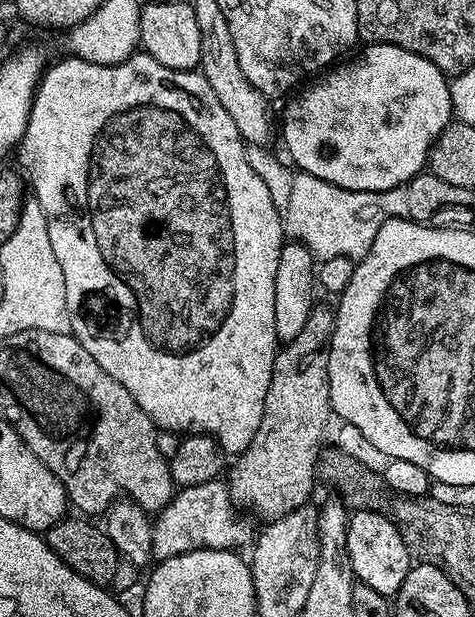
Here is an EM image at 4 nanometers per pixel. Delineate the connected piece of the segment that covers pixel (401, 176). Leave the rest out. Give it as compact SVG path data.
M372 43L365 50L366 52L359 57L358 63L343 62L341 65L338 65L343 65L343 67L335 66L333 69L327 70L321 76L323 79L319 83L312 84L303 95L295 94L293 96L295 99L287 105L286 112L280 115L280 135L282 131L282 139L286 142L286 151L290 154L291 160L289 159L289 162L295 168L298 166L297 170L299 172L311 175L312 177L320 177L320 181L328 181L332 185L340 185L340 189L352 189L353 191L391 191L409 183L417 175L423 174L424 168L428 163L431 147L442 136L442 130L450 126L452 122L454 105L450 96L448 77L440 68L432 65L432 61L428 61L408 49L400 49L391 43Z

